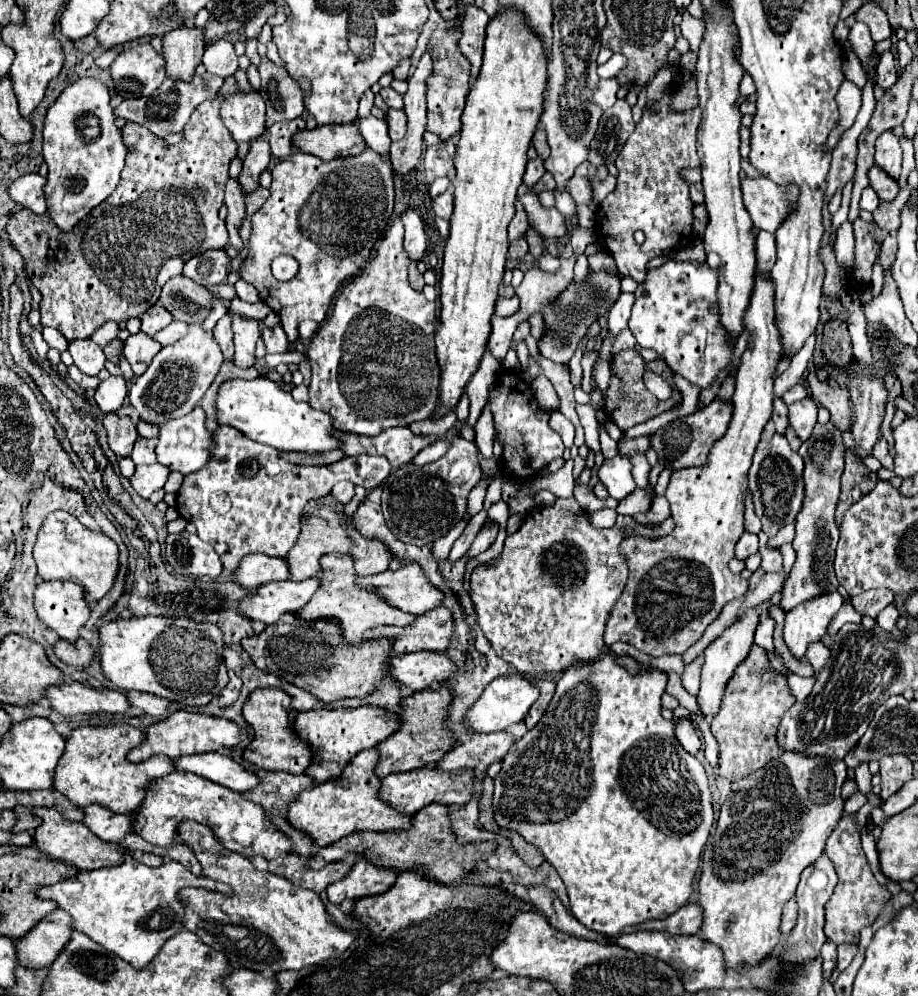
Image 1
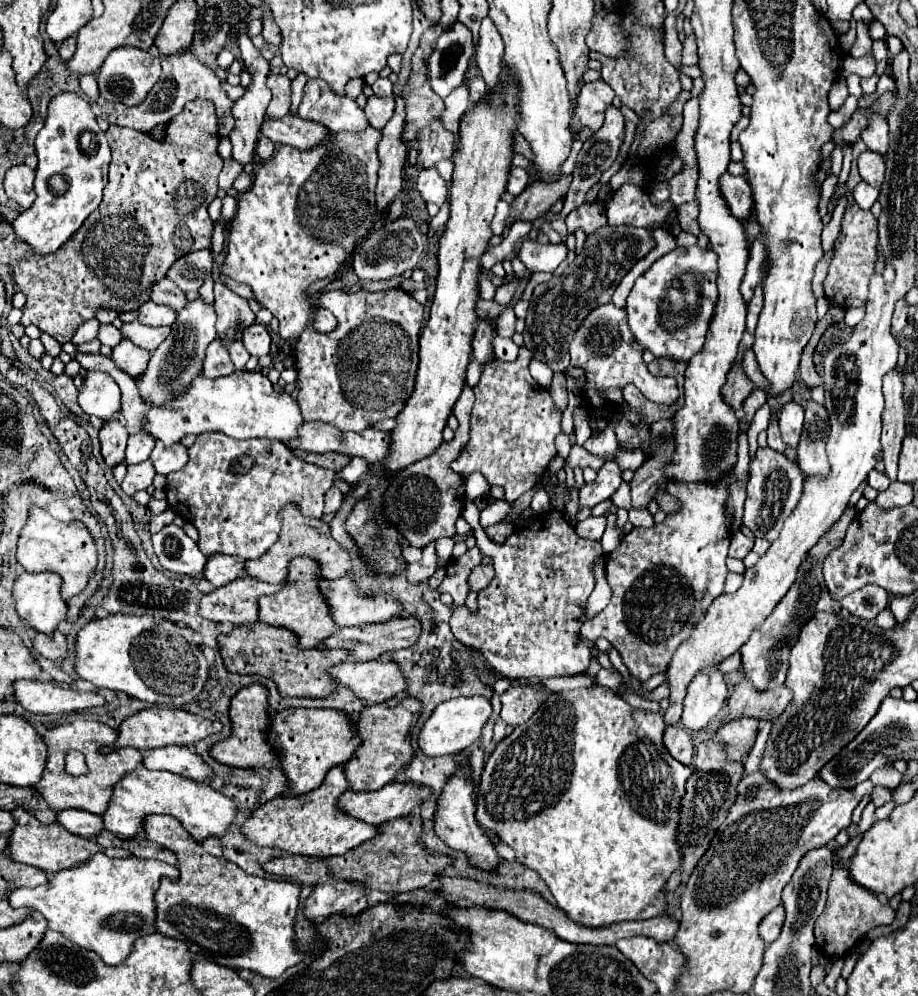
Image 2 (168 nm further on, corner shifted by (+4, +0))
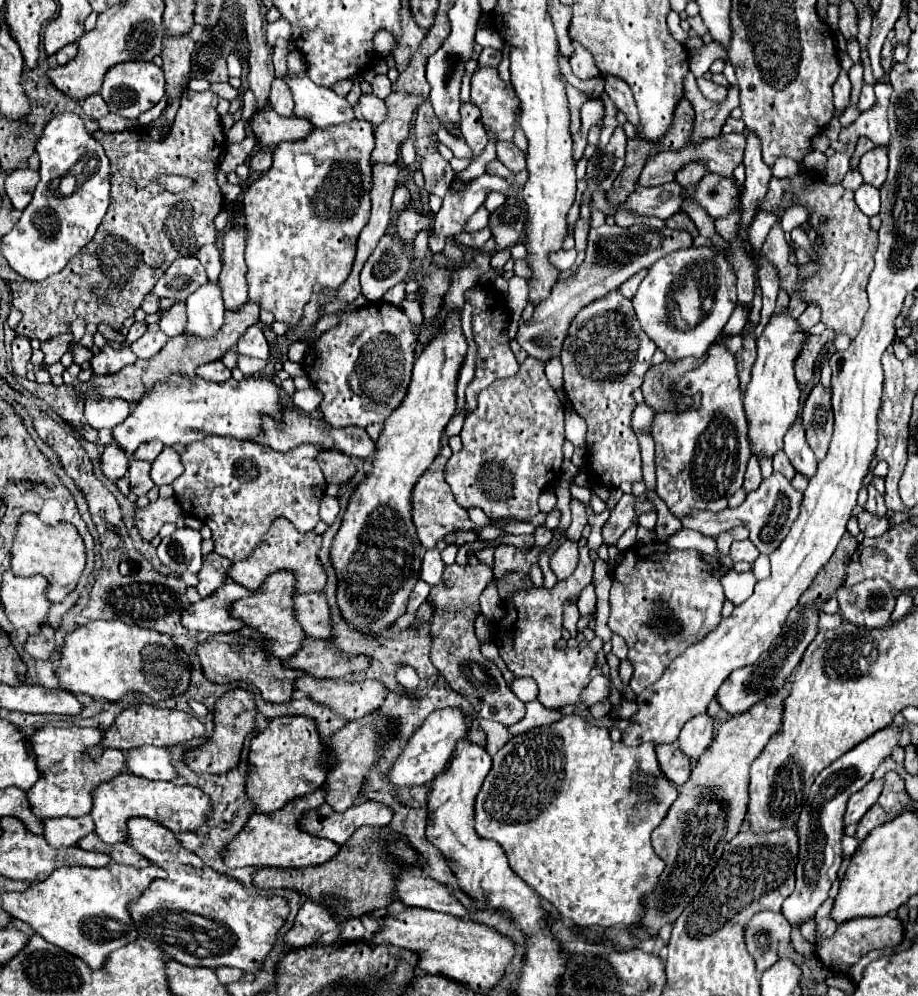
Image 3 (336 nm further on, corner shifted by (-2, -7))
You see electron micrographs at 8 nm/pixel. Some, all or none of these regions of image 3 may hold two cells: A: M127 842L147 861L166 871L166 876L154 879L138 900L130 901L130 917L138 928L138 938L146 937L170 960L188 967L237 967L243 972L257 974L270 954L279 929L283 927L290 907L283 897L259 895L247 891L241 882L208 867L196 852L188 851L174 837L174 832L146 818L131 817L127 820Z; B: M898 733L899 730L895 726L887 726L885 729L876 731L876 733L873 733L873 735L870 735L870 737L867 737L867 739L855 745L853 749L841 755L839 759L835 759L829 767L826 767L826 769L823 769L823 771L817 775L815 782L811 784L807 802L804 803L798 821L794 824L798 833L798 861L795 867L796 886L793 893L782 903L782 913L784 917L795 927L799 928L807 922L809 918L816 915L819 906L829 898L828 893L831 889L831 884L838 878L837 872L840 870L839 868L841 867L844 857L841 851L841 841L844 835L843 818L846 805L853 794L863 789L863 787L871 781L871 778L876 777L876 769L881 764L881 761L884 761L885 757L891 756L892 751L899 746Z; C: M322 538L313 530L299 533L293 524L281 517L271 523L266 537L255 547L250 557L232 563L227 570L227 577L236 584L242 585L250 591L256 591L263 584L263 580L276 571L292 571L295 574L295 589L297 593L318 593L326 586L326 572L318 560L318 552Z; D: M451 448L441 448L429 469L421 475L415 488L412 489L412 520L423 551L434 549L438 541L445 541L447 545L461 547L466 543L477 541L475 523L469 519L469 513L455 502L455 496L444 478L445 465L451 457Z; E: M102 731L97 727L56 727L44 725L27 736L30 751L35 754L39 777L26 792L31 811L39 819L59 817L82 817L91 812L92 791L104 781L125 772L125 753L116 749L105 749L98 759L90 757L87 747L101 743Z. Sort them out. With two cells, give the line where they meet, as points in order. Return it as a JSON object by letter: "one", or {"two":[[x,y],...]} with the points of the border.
{"A":"one","B":"one","C":"one","D":{"two":[[474,531],[453,531],[447,533],[441,539]]},"E":"one"}

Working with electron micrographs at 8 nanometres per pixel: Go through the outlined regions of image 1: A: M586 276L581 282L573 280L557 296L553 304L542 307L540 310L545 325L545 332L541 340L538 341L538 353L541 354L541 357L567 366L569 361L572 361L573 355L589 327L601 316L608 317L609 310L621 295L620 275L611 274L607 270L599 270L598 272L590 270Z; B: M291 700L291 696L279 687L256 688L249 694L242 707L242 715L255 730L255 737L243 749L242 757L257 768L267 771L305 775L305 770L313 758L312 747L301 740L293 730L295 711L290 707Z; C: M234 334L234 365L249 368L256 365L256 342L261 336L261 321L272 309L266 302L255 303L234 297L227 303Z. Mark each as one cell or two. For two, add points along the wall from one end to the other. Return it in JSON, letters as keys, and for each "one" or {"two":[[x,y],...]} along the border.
{"A":"one","B":"one","C":{"two":[[228,310],[230,309],[248,318],[257,319],[260,322]]}}

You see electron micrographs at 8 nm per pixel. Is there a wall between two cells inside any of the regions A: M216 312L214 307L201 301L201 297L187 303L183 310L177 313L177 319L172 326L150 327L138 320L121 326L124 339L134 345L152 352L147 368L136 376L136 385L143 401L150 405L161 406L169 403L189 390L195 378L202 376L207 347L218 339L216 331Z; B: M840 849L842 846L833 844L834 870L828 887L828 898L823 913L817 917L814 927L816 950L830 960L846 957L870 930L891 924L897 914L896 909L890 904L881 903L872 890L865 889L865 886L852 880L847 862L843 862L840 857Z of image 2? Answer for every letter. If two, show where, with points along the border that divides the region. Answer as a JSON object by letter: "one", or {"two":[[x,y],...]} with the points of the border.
{"A":{"two":[[171,326],[164,340],[152,353]]},"B":"one"}

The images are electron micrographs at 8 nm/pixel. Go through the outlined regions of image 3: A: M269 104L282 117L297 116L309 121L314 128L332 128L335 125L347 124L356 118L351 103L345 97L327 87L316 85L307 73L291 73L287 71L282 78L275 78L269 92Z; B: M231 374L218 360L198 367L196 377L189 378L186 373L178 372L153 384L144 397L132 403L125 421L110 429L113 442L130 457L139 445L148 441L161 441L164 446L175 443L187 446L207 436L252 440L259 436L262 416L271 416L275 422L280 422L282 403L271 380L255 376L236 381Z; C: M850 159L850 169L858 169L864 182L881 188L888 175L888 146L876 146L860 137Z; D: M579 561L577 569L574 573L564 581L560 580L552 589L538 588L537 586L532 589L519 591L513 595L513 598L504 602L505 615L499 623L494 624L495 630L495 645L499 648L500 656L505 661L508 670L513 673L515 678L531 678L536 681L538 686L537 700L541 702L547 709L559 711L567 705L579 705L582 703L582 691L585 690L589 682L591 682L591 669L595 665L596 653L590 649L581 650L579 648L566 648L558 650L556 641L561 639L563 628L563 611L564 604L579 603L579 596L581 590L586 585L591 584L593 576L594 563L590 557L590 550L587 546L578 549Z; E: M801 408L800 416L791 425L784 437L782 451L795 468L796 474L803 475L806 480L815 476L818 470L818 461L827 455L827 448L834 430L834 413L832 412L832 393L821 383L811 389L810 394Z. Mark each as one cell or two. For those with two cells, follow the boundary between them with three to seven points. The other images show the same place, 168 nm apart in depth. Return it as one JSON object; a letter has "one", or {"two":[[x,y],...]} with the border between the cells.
{"A":{"two":[[282,78],[290,91],[294,115]]},"B":{"two":[[196,376],[215,382],[222,382],[231,378]]},"C":{"two":[[876,146],[868,150],[860,158],[857,164],[858,168]]},"D":"one","E":{"two":[[799,418],[804,429],[805,440],[818,460]]}}

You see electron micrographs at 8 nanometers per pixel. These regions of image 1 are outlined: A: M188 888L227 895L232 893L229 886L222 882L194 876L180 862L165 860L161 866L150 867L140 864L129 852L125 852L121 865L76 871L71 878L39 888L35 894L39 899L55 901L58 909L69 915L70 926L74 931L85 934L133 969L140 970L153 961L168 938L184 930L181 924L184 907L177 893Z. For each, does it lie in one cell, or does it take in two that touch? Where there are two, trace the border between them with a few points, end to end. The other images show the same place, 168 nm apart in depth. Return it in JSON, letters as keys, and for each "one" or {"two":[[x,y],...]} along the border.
{"A":"one"}

